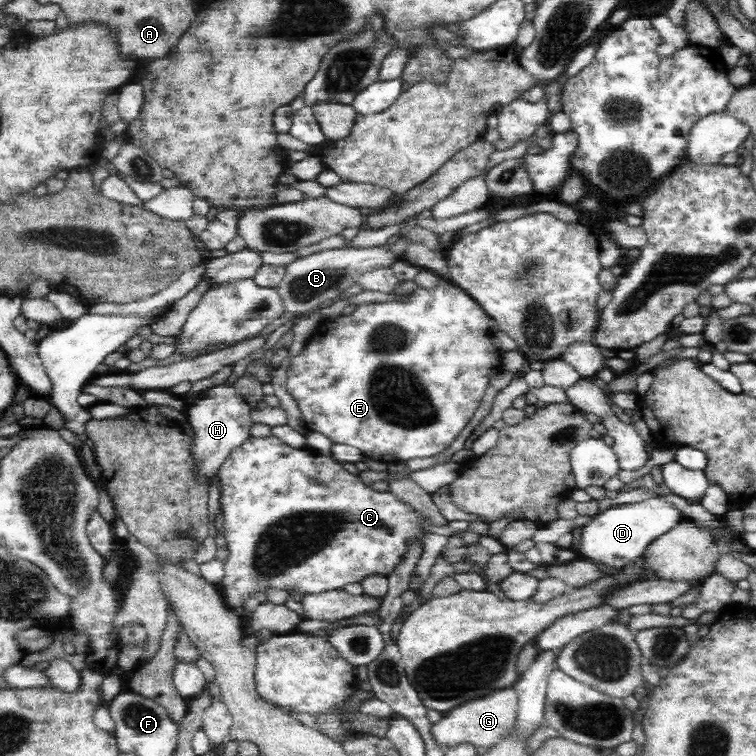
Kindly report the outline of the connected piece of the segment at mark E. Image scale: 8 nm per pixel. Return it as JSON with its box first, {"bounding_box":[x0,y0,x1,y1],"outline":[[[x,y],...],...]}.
{"bounding_box":[287,275,502,464],"outline":[[[437,275],[438,280],[432,288],[424,288],[417,285],[412,292],[404,295],[398,300],[386,300],[386,302],[368,302],[358,304],[354,311],[348,315],[341,314],[332,320],[332,328],[326,326],[322,333],[312,335],[310,342],[306,344],[302,354],[292,358],[287,372],[287,390],[297,401],[302,412],[305,427],[309,432],[319,432],[328,437],[332,443],[346,444],[357,448],[362,452],[364,458],[374,459],[386,464],[404,463],[415,458],[432,458],[448,450],[482,402],[488,381],[494,374],[502,371],[501,355],[492,341],[489,327],[489,316],[484,307],[474,300],[460,285],[451,278]]]}

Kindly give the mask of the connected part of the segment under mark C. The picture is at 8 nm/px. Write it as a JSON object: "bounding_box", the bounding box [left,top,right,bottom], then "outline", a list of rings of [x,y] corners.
{"bounding_box":[220,436,425,611],"outline":[[[266,436],[266,438],[248,438],[240,447],[236,448],[228,461],[223,465],[220,472],[220,510],[222,510],[222,520],[224,525],[224,538],[228,543],[228,558],[225,560],[226,576],[222,583],[222,592],[226,596],[228,605],[239,611],[243,611],[246,604],[251,603],[250,594],[268,588],[285,589],[288,592],[298,591],[304,593],[317,593],[330,589],[340,589],[347,583],[360,582],[369,572],[380,572],[387,576],[396,564],[399,554],[406,548],[406,542],[412,534],[418,534],[418,528],[423,532],[422,524],[425,518],[415,512],[408,504],[398,500],[390,490],[388,492],[378,492],[370,486],[364,486],[358,478],[346,470],[342,470],[338,464],[324,460],[322,456],[309,449],[295,449],[281,442],[276,436]]]}

